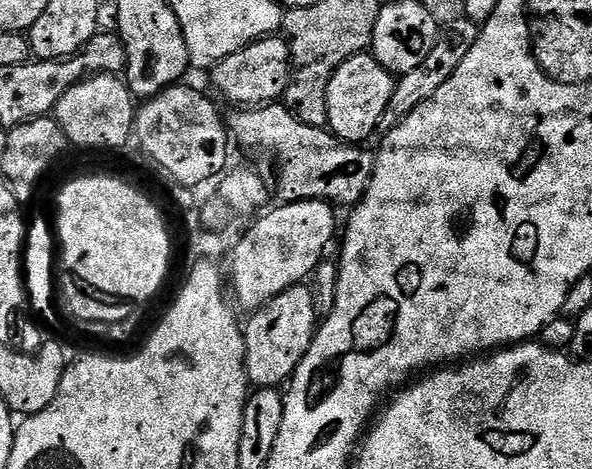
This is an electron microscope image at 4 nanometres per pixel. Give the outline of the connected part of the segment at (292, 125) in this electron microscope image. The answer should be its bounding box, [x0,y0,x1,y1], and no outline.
[226,102,375,206]

